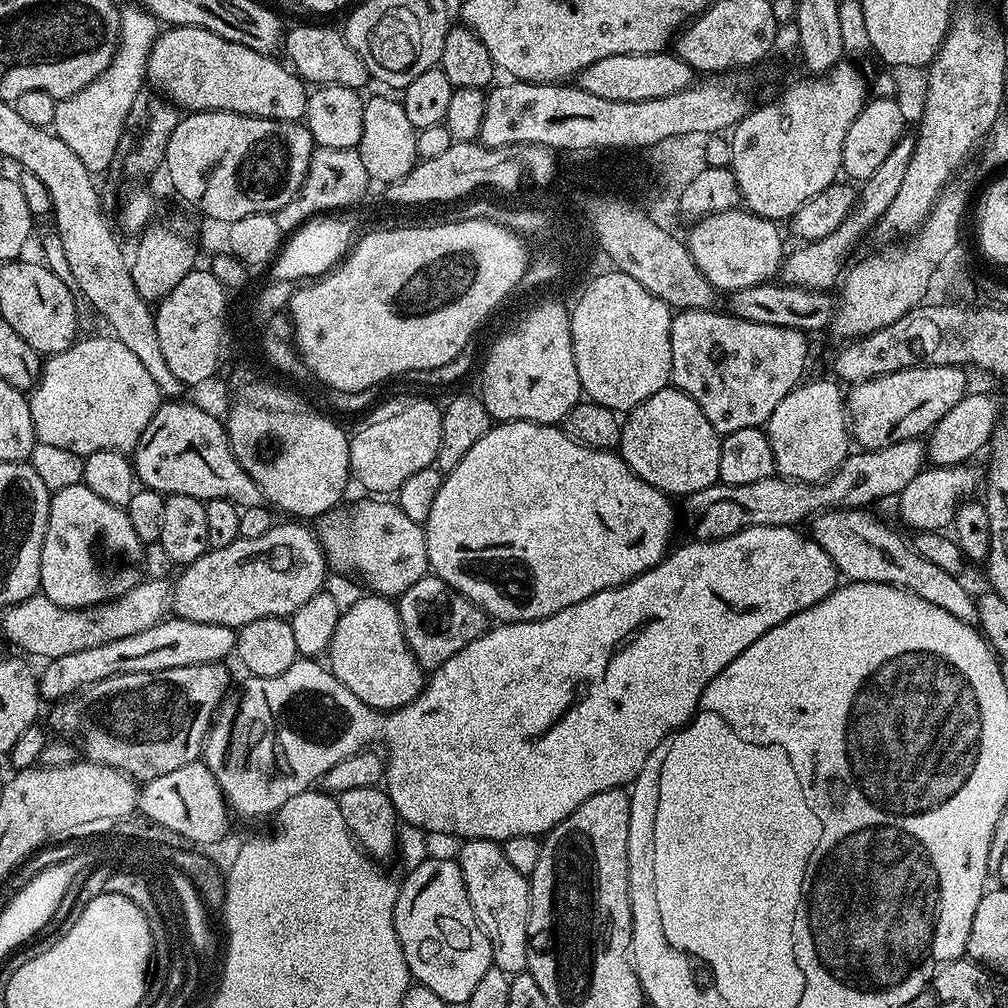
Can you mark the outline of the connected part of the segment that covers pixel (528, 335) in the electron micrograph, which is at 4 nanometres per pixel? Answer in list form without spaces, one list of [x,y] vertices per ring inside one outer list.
[[[540,304],[530,309],[516,328],[498,337],[484,360],[478,395],[493,421],[525,420],[559,425],[569,410],[582,400],[569,309],[560,304]]]

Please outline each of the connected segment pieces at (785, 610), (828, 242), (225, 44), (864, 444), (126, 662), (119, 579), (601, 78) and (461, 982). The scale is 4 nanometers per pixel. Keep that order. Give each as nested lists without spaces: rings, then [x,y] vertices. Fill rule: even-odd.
[[[758,526],[747,528],[730,538],[721,540],[696,540],[692,544],[684,544],[680,549],[664,557],[660,563],[646,570],[641,576],[619,584],[616,588],[607,588],[574,606],[566,606],[566,610],[558,610],[558,614],[550,614],[545,620],[519,620],[513,624],[497,623],[489,627],[474,642],[462,646],[458,654],[446,658],[427,677],[424,689],[405,708],[394,708],[390,712],[377,711],[366,706],[319,659],[298,658],[290,666],[290,670],[282,670],[277,676],[248,676],[244,689],[236,700],[236,713],[232,716],[232,725],[228,728],[228,741],[223,744],[224,736],[216,726],[209,728],[208,738],[204,741],[202,753],[203,763],[214,774],[218,786],[222,790],[229,809],[248,820],[256,820],[259,816],[271,817],[290,798],[309,791],[312,784],[319,781],[330,770],[330,766],[338,766],[355,752],[365,751],[371,740],[385,740],[388,743],[386,751],[386,767],[383,783],[390,802],[394,806],[397,817],[405,825],[421,828],[425,834],[437,832],[440,836],[460,836],[466,840],[494,840],[503,842],[518,834],[543,837],[559,826],[567,816],[586,798],[594,798],[594,794],[602,794],[602,790],[624,788],[635,781],[636,776],[646,766],[650,754],[671,733],[681,729],[700,707],[700,699],[708,683],[722,671],[746,646],[758,642],[766,630],[786,622],[794,614],[822,602],[838,586],[838,573],[830,554],[822,550],[815,540],[804,536],[795,527],[779,528],[778,526]]]
[[[905,134],[894,146],[894,150],[890,150],[890,154],[886,154],[886,162],[882,162],[882,166],[878,166],[874,170],[874,174],[870,174],[870,178],[859,185],[856,207],[848,215],[846,222],[842,222],[842,226],[838,226],[838,230],[834,230],[834,234],[821,240],[805,243],[803,246],[796,246],[800,248],[794,249],[793,252],[791,249],[785,255],[782,261],[783,283],[802,288],[828,290],[833,287],[831,284],[836,279],[836,283],[841,279],[842,273],[849,263],[848,255],[855,250],[856,243],[871,228],[873,231],[879,225],[880,219],[884,217],[890,206],[890,202],[894,202],[895,196],[898,195],[898,189],[902,187],[902,178],[906,178],[906,168],[910,166],[915,146],[915,139],[911,135]]]
[[[168,26],[156,37],[150,50],[146,80],[157,88],[153,88],[157,93],[163,94],[185,113],[237,112],[243,116],[262,116],[265,120],[303,121],[304,111],[308,109],[309,89],[291,67],[281,64],[272,56],[264,56],[238,42],[230,42],[205,28]]]
[[[930,366],[898,370],[861,384],[851,385],[846,392],[846,407],[851,435],[861,449],[885,448],[894,442],[915,440],[931,433],[941,420],[970,391],[963,367]]]
[[[165,618],[159,624],[150,626],[150,630],[142,630],[138,634],[130,634],[130,638],[118,638],[114,642],[106,642],[102,646],[94,646],[86,650],[78,650],[74,654],[66,654],[57,660],[47,661],[43,665],[44,673],[38,676],[40,695],[45,701],[59,702],[79,692],[81,688],[94,682],[102,682],[102,678],[110,678],[118,674],[142,674],[143,672],[161,672],[174,670],[178,666],[198,666],[199,664],[218,664],[227,661],[236,650],[237,629],[218,626],[214,622],[190,622],[179,618]]]
[[[83,482],[51,493],[51,498],[46,538],[42,542],[42,595],[63,608],[85,609],[115,601],[117,596],[134,590],[134,586],[142,580],[142,543],[134,532],[127,511],[110,506],[110,502],[98,498],[98,494],[94,494],[94,490],[87,488]]]
[[[665,50],[600,58],[579,73],[576,77],[577,87],[610,101],[648,101],[680,93],[695,83],[696,72],[677,53],[670,53],[671,51]]]
[[[429,858],[415,865],[411,871],[404,884],[402,880],[399,885],[400,893],[394,906],[394,930],[398,934],[398,942],[406,958],[409,977],[415,983],[434,990],[434,994],[438,994],[438,998],[445,1000],[449,1006],[467,1005],[470,994],[474,994],[479,980],[486,974],[486,970],[490,970],[494,965],[492,947],[470,906],[460,865],[455,859]]]

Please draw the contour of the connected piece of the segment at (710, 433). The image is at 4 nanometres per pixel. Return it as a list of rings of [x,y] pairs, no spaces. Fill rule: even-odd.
[[[669,386],[658,390],[658,394],[650,394],[646,402],[642,402],[623,417],[618,452],[634,470],[634,474],[650,482],[650,486],[654,486],[669,497],[683,498],[698,490],[706,490],[711,484],[719,481],[720,442],[721,437],[714,430],[714,426],[710,426],[706,414],[702,414],[694,398],[690,398],[675,386]]]

